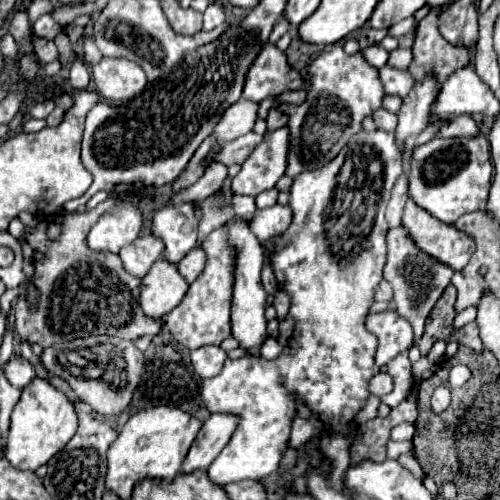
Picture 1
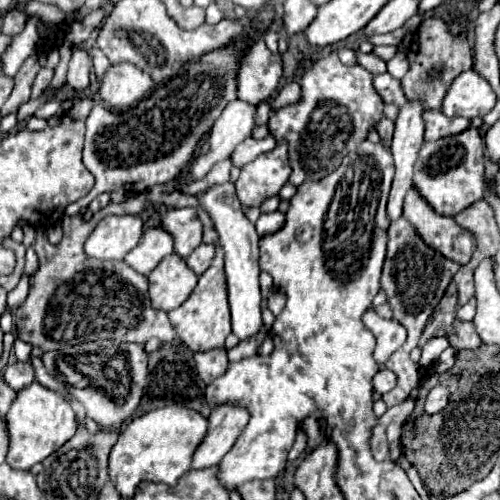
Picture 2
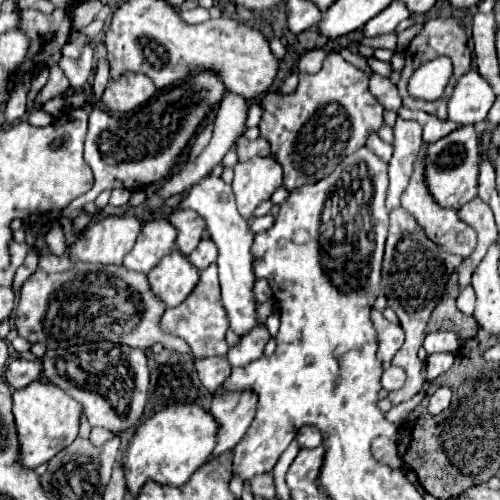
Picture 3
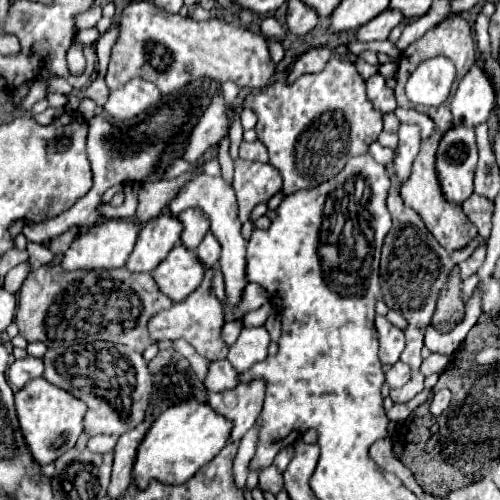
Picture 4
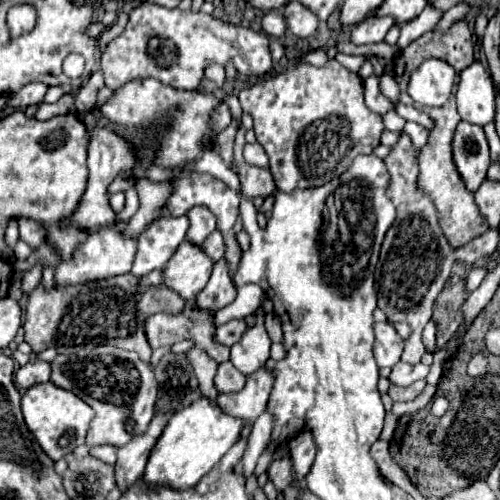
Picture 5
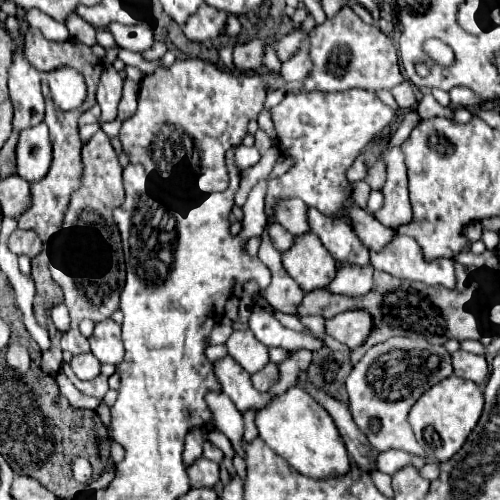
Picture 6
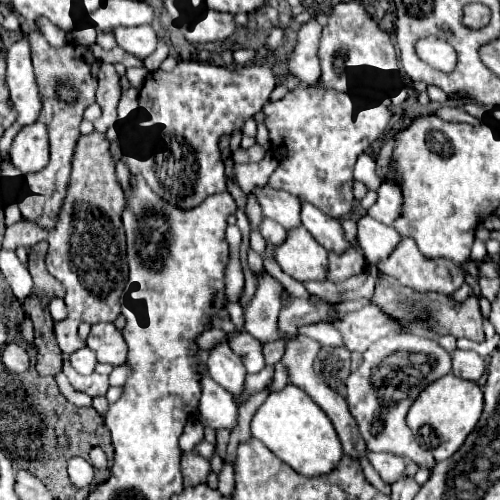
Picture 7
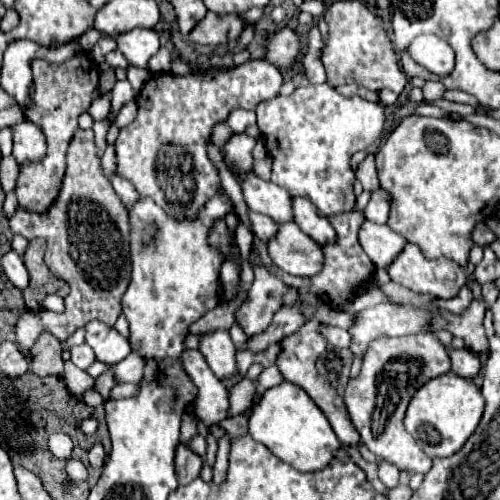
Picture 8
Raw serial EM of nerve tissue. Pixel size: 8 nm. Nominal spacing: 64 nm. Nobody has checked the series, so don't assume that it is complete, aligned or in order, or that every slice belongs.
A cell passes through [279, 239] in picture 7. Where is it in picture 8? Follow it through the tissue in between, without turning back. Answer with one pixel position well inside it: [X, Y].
[264, 228]

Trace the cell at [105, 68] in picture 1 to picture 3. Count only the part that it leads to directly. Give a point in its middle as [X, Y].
[126, 96]

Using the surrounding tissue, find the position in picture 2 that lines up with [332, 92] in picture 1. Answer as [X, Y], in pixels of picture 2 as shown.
[333, 98]

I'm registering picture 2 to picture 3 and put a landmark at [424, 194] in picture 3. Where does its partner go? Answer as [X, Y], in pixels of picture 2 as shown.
[426, 193]

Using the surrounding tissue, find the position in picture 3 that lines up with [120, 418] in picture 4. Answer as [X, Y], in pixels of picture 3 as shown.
[120, 418]

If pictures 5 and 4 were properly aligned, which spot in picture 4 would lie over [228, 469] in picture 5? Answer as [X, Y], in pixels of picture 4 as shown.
[227, 464]

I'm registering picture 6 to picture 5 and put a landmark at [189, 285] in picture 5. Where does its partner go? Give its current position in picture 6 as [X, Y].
[313, 284]

